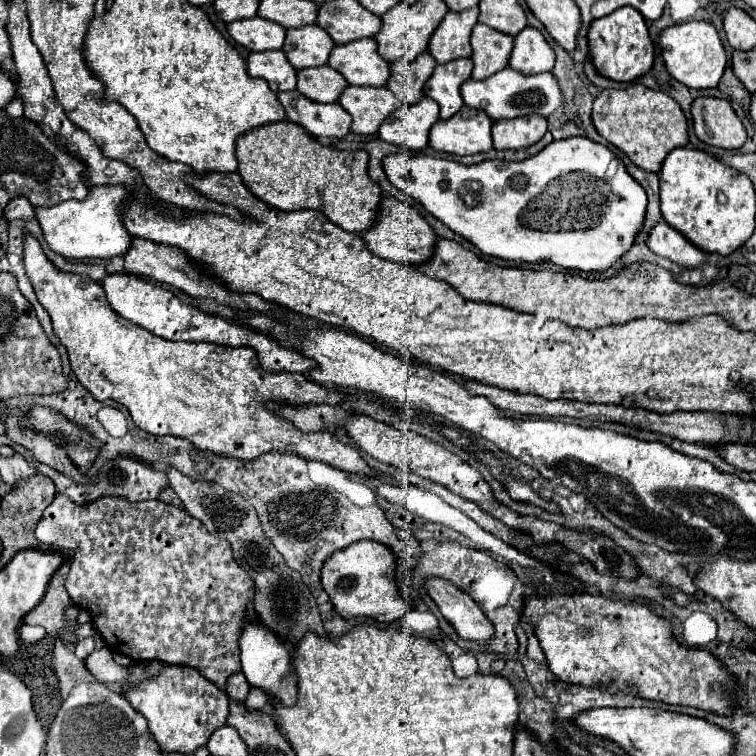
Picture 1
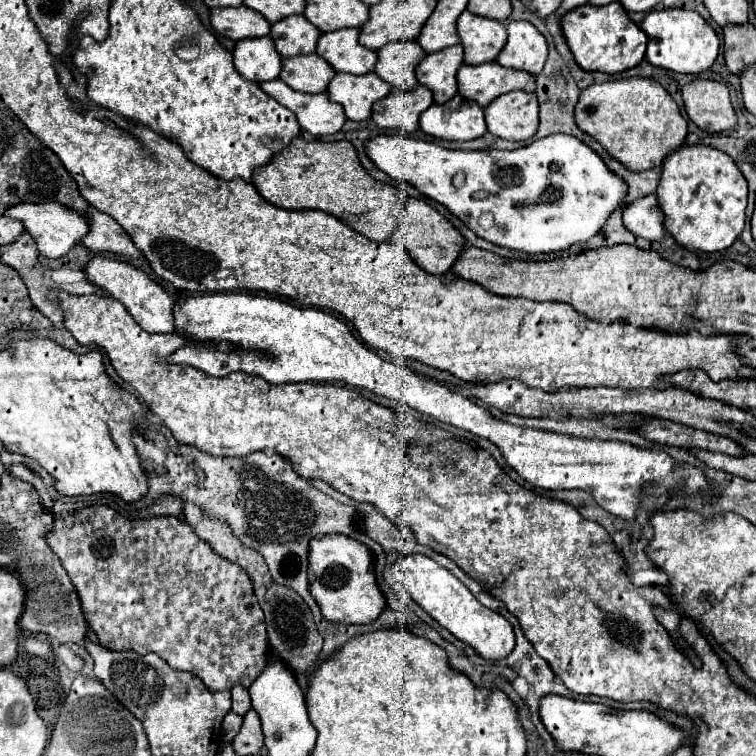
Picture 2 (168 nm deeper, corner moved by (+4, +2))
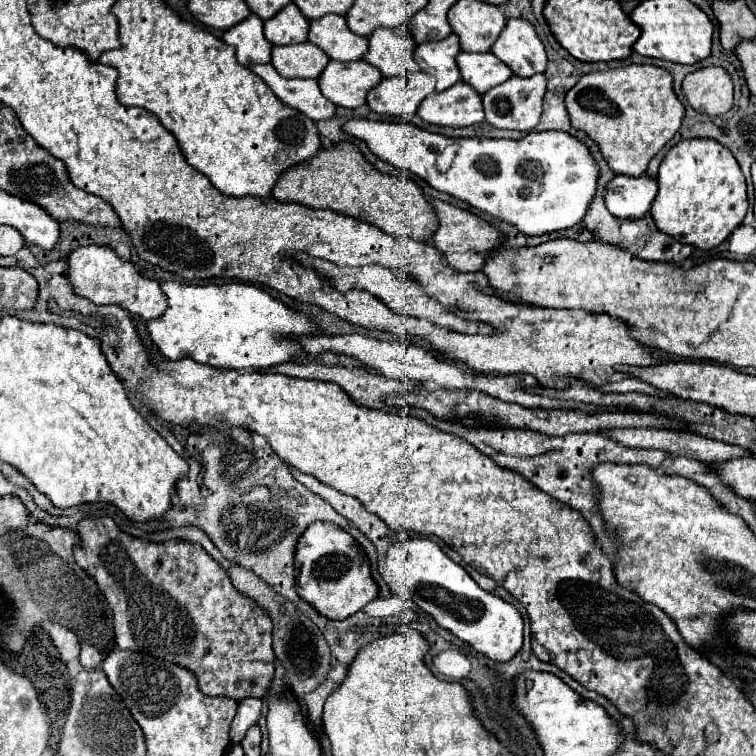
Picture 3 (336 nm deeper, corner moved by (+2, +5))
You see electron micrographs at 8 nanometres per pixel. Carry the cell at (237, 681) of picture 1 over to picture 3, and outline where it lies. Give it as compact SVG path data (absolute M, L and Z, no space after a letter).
M244 698L238 706L238 714L230 728L232 742L240 742L246 736L248 728L258 724L260 714L262 714L262 700L260 698Z

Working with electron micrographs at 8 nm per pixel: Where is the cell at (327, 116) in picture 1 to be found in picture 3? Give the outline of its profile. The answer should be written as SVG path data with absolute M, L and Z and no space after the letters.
M254 64L250 68L266 86L272 88L272 92L290 108L300 110L314 122L328 120L334 116L336 106L322 96L318 82L312 78L284 78L280 76L272 64Z

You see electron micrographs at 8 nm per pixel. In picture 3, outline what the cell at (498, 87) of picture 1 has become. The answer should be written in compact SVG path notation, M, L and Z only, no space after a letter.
M460 52L456 56L456 64L460 68L462 80L476 88L478 94L484 94L488 88L502 84L512 76L512 70L508 70L506 64L498 60L492 52Z

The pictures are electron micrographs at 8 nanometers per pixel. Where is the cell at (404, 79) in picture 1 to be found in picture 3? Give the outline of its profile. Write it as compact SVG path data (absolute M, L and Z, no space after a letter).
M378 28L368 36L368 52L364 60L376 66L382 76L400 76L406 72L418 72L418 64L414 62L416 42L412 34L406 30L390 30Z

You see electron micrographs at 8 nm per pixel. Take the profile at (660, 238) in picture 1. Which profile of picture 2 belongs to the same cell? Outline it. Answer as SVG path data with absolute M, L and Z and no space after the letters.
M648 195L648 197L642 197L642 199L626 205L622 217L624 217L626 229L632 231L634 235L644 237L648 241L666 239L664 213L658 207L656 195Z

